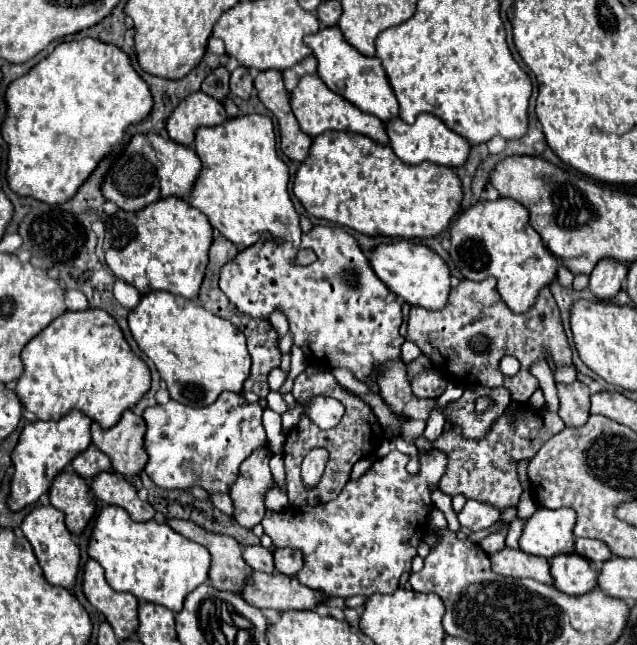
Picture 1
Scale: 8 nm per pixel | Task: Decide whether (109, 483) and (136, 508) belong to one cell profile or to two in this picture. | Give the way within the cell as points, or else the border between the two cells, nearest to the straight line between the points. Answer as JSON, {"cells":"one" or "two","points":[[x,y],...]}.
{"cells":"one","points":[[113,487],[118,497]]}

